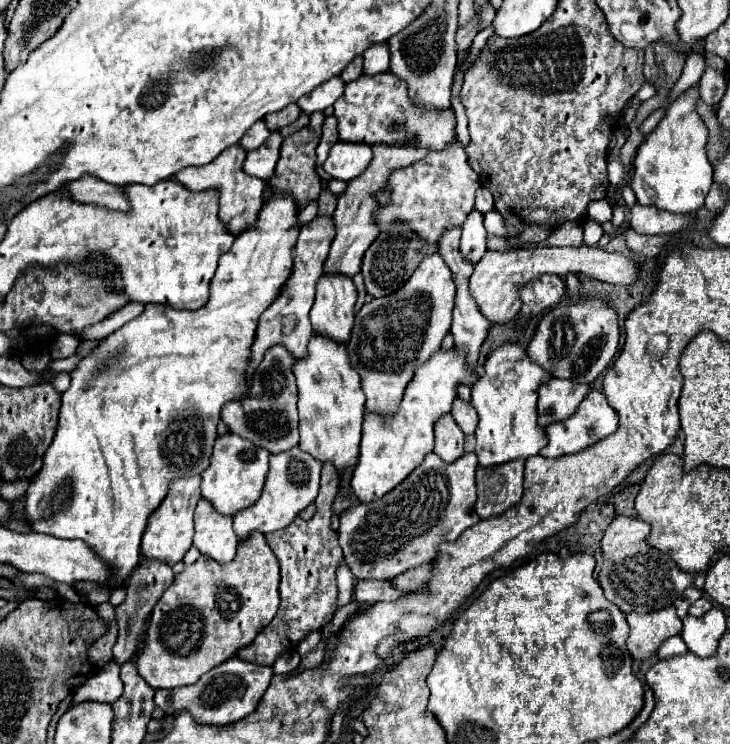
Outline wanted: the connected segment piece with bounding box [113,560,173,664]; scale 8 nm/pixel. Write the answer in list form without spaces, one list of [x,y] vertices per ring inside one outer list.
[[[147,560],[147,568],[143,568],[143,572],[139,572],[139,576],[135,576],[135,580],[131,580],[131,584],[127,584],[127,600],[121,606],[117,606],[119,638],[117,638],[117,644],[113,646],[113,660],[115,662],[119,662],[119,664],[127,662],[133,656],[135,640],[139,638],[139,632],[143,632],[143,624],[147,622],[147,616],[151,614],[153,606],[157,604],[157,600],[169,588],[171,582],[173,582],[171,566],[159,564],[157,560]]]

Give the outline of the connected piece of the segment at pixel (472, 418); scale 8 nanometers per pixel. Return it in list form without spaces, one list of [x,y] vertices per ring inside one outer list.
[[[455,400],[453,404],[453,410],[451,410],[455,422],[459,424],[459,428],[465,432],[465,434],[475,434],[475,428],[477,428],[477,422],[479,422],[479,416],[475,412],[475,408],[469,404],[469,402],[463,402],[463,400]]]

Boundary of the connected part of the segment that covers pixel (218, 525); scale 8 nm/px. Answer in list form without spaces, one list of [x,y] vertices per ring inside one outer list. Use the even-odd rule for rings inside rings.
[[[205,498],[195,508],[195,538],[193,546],[211,556],[219,564],[227,564],[235,558],[239,538],[233,530],[233,518],[219,514]]]

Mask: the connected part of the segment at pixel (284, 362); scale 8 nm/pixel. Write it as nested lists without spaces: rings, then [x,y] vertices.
[[[277,344],[265,352],[263,362],[257,366],[251,378],[249,398],[229,402],[223,406],[221,420],[229,426],[233,434],[239,434],[245,440],[251,440],[259,448],[267,448],[271,454],[287,452],[299,442],[297,432],[297,382],[293,374],[295,358],[293,354]]]

